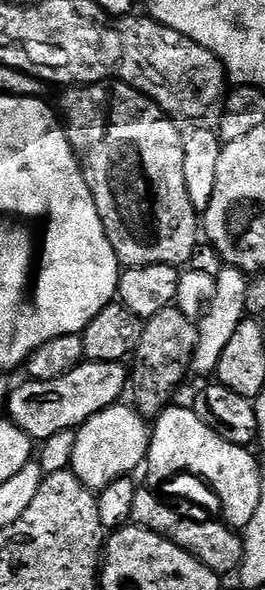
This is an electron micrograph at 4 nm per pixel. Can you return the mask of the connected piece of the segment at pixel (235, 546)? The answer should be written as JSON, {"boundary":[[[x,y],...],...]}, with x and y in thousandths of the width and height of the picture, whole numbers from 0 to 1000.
{"boundary":[[[558,824],[517,825],[506,837],[506,864],[494,886],[521,895],[547,895],[702,932],[747,953],[762,953],[819,973],[845,969],[887,971],[921,953],[921,912],[894,897],[860,893],[830,878],[751,878],[721,881],[709,875],[687,875],[657,863],[626,858],[630,849],[608,839],[585,841],[577,829]]]}

